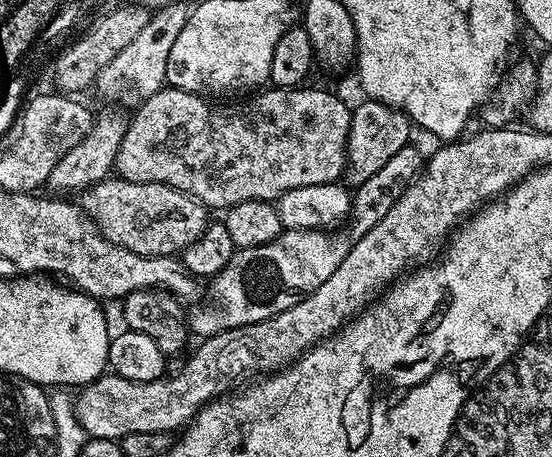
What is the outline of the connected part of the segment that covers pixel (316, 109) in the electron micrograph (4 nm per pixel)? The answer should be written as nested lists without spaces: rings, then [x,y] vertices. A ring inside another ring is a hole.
[[[168,85],[156,91],[151,98],[144,100],[136,108],[133,120],[128,120],[123,137],[123,145],[119,145],[117,154],[116,174],[122,179],[132,183],[166,183],[169,187],[179,189],[183,193],[192,195],[206,208],[221,207],[228,209],[239,205],[239,201],[263,201],[264,203],[275,201],[287,189],[303,189],[303,185],[323,185],[324,183],[338,182],[345,174],[345,165],[349,153],[349,130],[351,129],[351,117],[353,116],[350,104],[345,104],[337,95],[329,91],[320,91],[317,87],[302,85],[292,89],[265,89],[254,94],[250,103],[237,103],[234,107],[224,107],[224,102],[210,101],[208,98],[193,95],[190,91],[180,91]]]

